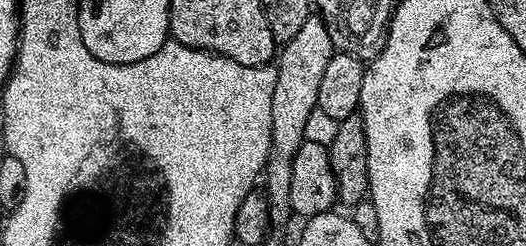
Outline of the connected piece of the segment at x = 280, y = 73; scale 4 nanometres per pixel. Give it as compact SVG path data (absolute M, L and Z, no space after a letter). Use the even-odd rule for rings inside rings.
M311 16L304 20L304 25L296 31L296 36L288 40L281 47L276 58L276 88L272 88L272 136L270 137L270 154L266 157L266 169L264 171L264 193L270 204L269 225L282 230L292 219L290 209L290 184L292 182L292 160L294 153L300 148L302 142L307 141L308 127L312 112L318 109L318 97L320 96L320 79L324 76L324 67L328 60L336 53L336 47L332 44L332 36L328 36L328 28L324 20L317 16Z

